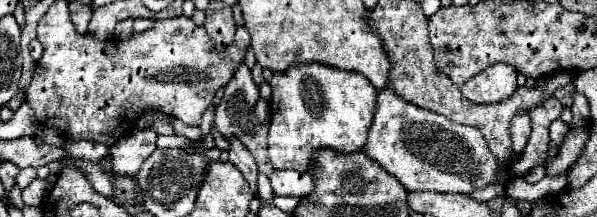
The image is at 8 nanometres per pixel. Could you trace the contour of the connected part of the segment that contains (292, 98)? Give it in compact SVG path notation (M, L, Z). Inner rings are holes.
M297 63L283 73L273 73L271 77L271 123L269 123L269 159L273 169L295 169L307 171L311 161L311 151L319 147L331 147L339 153L361 151L365 137L375 113L377 89L363 73L335 69L323 63Z

